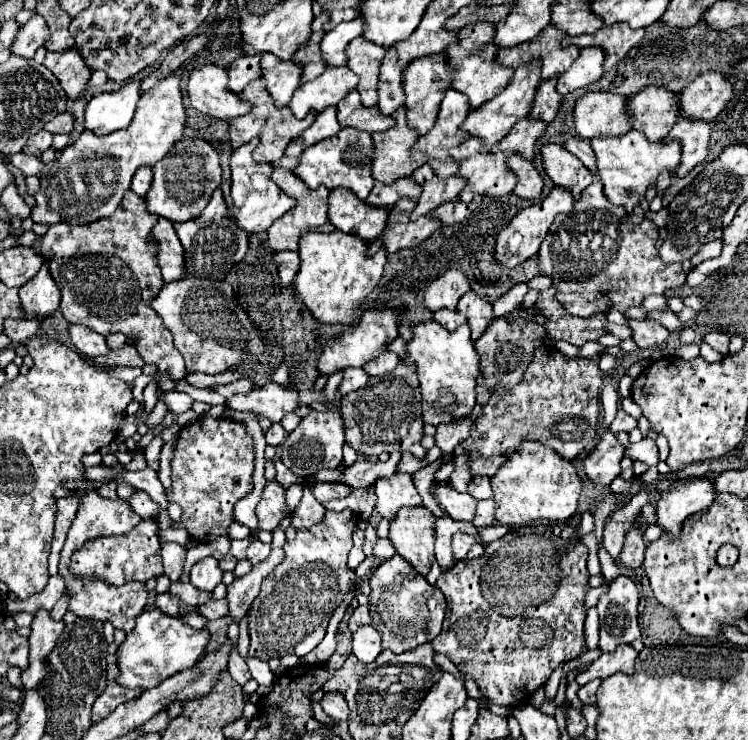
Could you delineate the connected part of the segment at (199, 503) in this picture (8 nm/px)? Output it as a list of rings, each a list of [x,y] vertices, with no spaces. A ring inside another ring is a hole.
[[[200,417],[180,431],[170,467],[172,487],[164,489],[164,493],[168,503],[182,507],[182,519],[174,523],[174,527],[186,529],[190,539],[198,543],[210,543],[226,535],[228,525],[234,521],[234,503],[252,491],[254,441],[246,429],[224,417]]]

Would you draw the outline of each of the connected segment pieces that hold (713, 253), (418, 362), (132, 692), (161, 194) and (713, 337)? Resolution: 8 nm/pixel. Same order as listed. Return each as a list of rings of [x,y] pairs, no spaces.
[[[716,239],[716,241],[710,241],[710,243],[706,243],[692,259],[690,259],[690,263],[692,263],[692,269],[696,267],[696,265],[700,265],[702,261],[708,261],[708,259],[716,259],[718,255],[720,255],[720,249],[722,249],[722,241],[720,239]]]
[[[436,321],[418,323],[412,327],[412,339],[404,347],[404,355],[400,361],[408,365],[416,365],[420,391],[422,391],[422,417],[424,423],[432,423],[434,427],[444,423],[444,419],[460,419],[468,415],[476,403],[476,369],[478,359],[468,325],[458,327],[456,331],[446,331]]]
[[[112,663],[110,669],[108,669],[108,685],[106,685],[104,693],[96,699],[96,703],[92,707],[92,721],[94,723],[100,721],[100,719],[104,719],[106,715],[110,715],[120,703],[130,701],[132,697],[138,697],[142,693],[138,689],[126,689],[122,685],[116,685],[116,681],[114,681],[116,679],[116,673],[118,673],[116,663]]]
[[[192,139],[190,143],[178,141],[172,147],[172,153],[158,161],[152,167],[154,181],[150,191],[146,193],[146,207],[148,213],[164,217],[172,223],[190,221],[200,215],[200,211],[208,205],[214,189],[220,185],[220,159],[214,147],[206,141]]]
[[[710,331],[702,337],[704,343],[708,343],[714,351],[722,353],[722,355],[728,355],[728,343],[730,343],[730,333],[726,331]]]

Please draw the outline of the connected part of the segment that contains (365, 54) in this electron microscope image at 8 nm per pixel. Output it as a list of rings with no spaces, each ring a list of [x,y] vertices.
[[[364,37],[354,39],[346,49],[346,65],[360,77],[356,91],[360,93],[360,103],[364,107],[376,105],[376,81],[380,75],[380,61],[386,49],[364,41]]]

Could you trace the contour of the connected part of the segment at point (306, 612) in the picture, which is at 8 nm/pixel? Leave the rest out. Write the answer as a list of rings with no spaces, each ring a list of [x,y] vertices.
[[[352,509],[340,513],[326,511],[324,519],[310,529],[286,529],[284,559],[282,563],[262,581],[260,595],[250,605],[248,629],[250,629],[250,653],[268,661],[284,655],[308,655],[326,635],[328,619],[334,609],[344,601],[354,571],[346,567],[346,557],[352,549],[352,533],[360,517]]]

